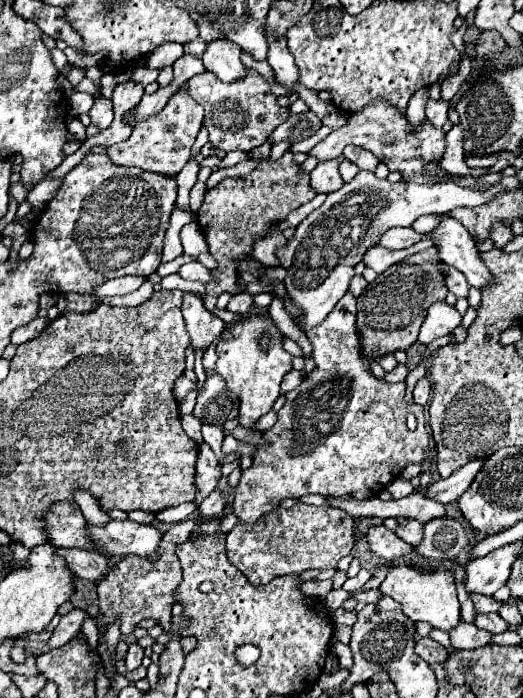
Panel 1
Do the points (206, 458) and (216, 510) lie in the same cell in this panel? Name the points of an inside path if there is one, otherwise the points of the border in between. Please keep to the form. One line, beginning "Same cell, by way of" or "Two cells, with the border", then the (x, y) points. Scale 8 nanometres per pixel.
Two cells, with the border (199, 505), (201, 504), (201, 501), (204, 500), (205, 497), (209, 496), (210, 492), (213, 492), (213, 489), (217, 489)

